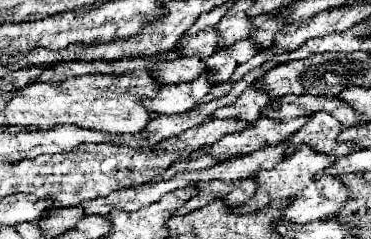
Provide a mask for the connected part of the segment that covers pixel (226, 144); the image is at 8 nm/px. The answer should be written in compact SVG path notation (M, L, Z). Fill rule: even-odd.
M309 115L291 119L289 123L279 121L279 119L261 117L255 127L225 135L219 143L193 151L191 157L199 157L201 153L211 153L215 157L227 157L227 155L237 155L237 153L245 155L245 153L253 153L267 145L279 145L285 141L285 137L299 131L299 127L303 127L307 121L309 121Z

